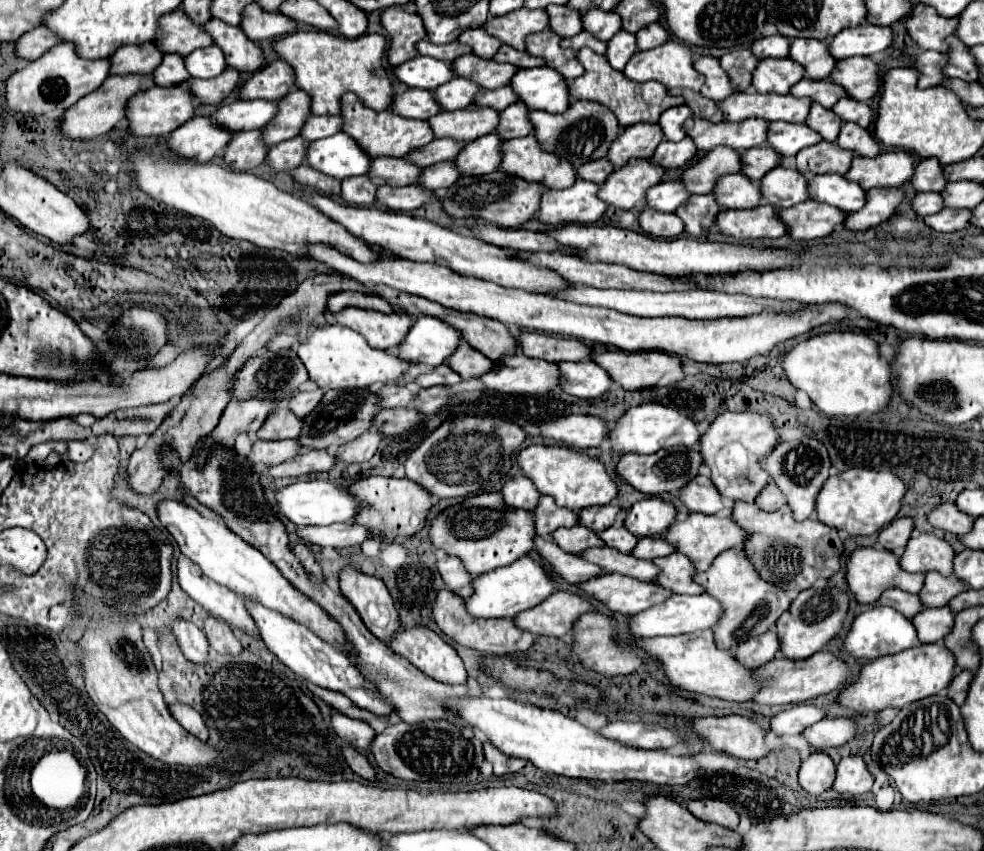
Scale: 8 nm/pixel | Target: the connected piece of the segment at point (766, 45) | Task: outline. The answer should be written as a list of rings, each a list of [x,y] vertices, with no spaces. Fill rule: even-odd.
[[[773,34],[767,38],[761,38],[753,44],[753,54],[757,54],[757,58],[787,58],[789,54],[789,46],[791,40],[783,38],[781,34]]]

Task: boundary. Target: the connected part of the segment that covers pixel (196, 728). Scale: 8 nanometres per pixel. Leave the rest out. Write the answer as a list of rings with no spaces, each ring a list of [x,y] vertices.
[[[171,704],[171,714],[177,718],[177,722],[187,730],[191,732],[193,736],[197,736],[201,742],[207,742],[207,726],[201,718],[199,712],[195,712],[191,706],[187,704]]]

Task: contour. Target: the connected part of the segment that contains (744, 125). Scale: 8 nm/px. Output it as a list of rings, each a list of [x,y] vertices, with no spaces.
[[[689,118],[685,122],[687,136],[691,136],[701,152],[709,152],[715,146],[731,146],[735,150],[749,150],[765,144],[765,130],[769,122],[761,118],[749,118],[741,122],[705,122],[701,118]]]

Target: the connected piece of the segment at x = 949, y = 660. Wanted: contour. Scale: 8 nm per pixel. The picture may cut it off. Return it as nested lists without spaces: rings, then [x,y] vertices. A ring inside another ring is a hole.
[[[943,642],[919,644],[905,652],[867,662],[857,682],[843,688],[837,700],[859,714],[879,712],[889,706],[903,708],[915,700],[921,700],[937,694],[939,690],[945,690],[953,678],[955,678],[955,662],[953,662],[953,654],[945,650],[945,644]]]

